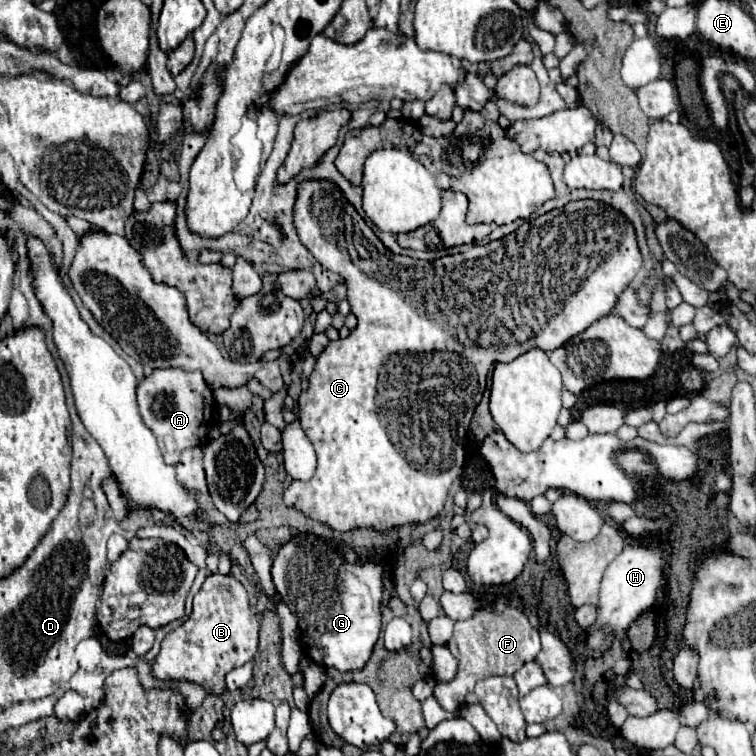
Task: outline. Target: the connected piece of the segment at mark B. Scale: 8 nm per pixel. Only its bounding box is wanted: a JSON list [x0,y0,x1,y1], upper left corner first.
[151,574,259,696]

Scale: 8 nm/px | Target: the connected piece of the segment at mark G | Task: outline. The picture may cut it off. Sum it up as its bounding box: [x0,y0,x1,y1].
[271,532,383,672]

